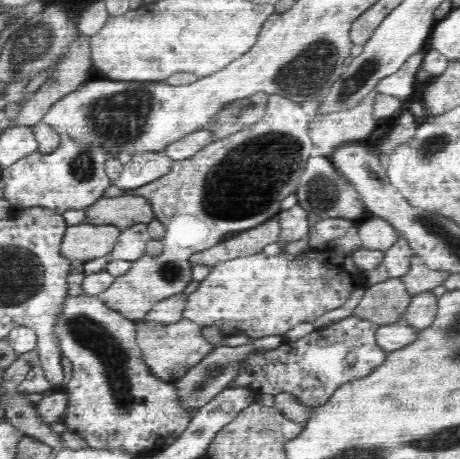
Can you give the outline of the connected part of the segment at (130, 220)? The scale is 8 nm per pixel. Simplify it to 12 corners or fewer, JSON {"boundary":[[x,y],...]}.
{"boundary":[[136,194],[99,198],[85,209],[88,224],[123,231],[155,218]]}

